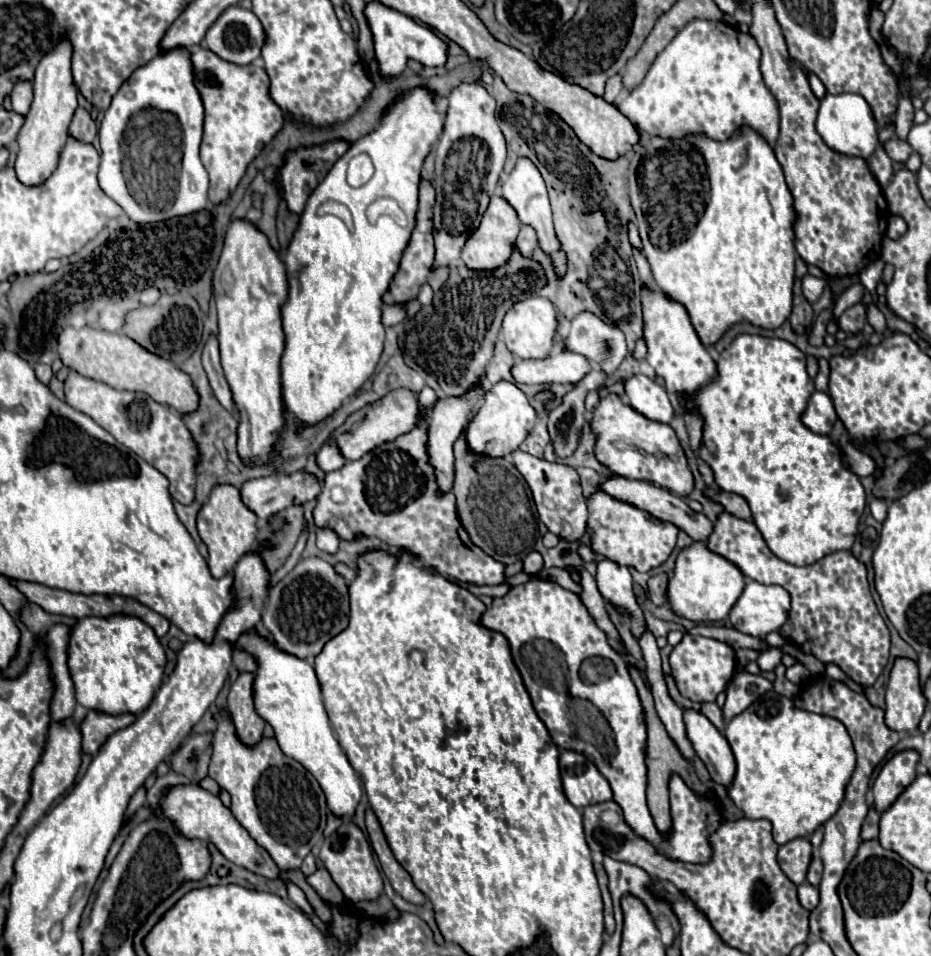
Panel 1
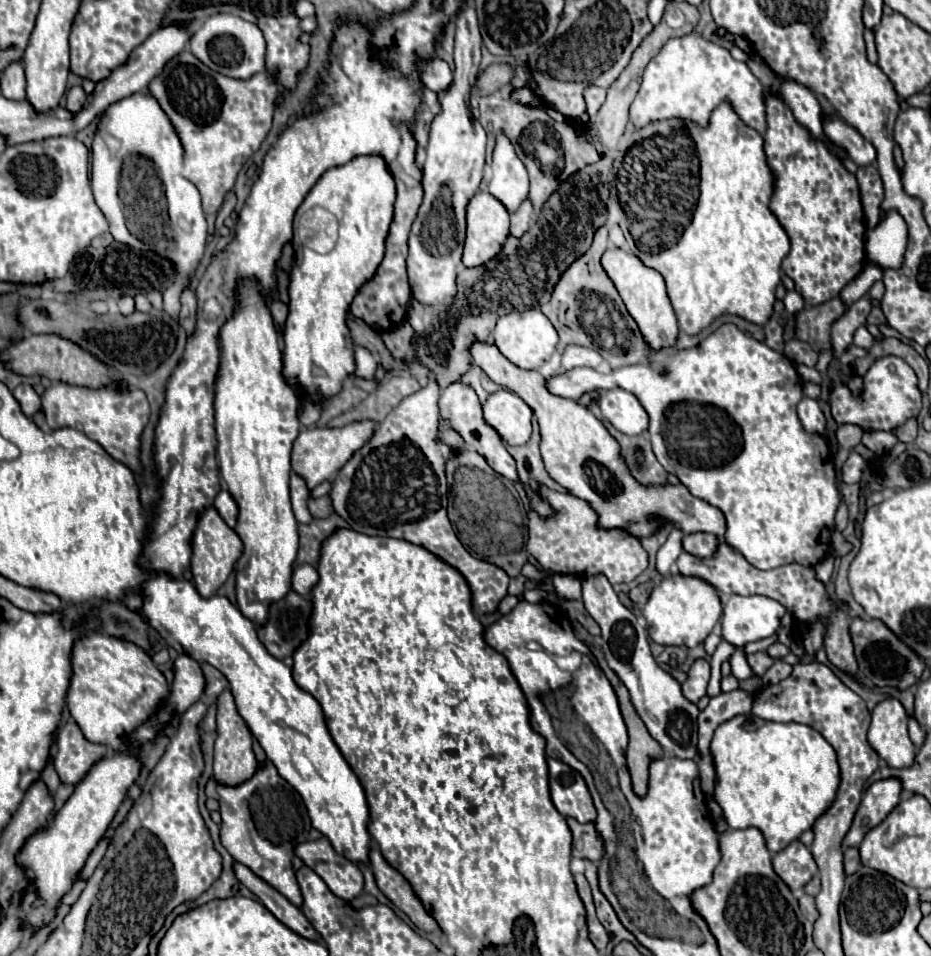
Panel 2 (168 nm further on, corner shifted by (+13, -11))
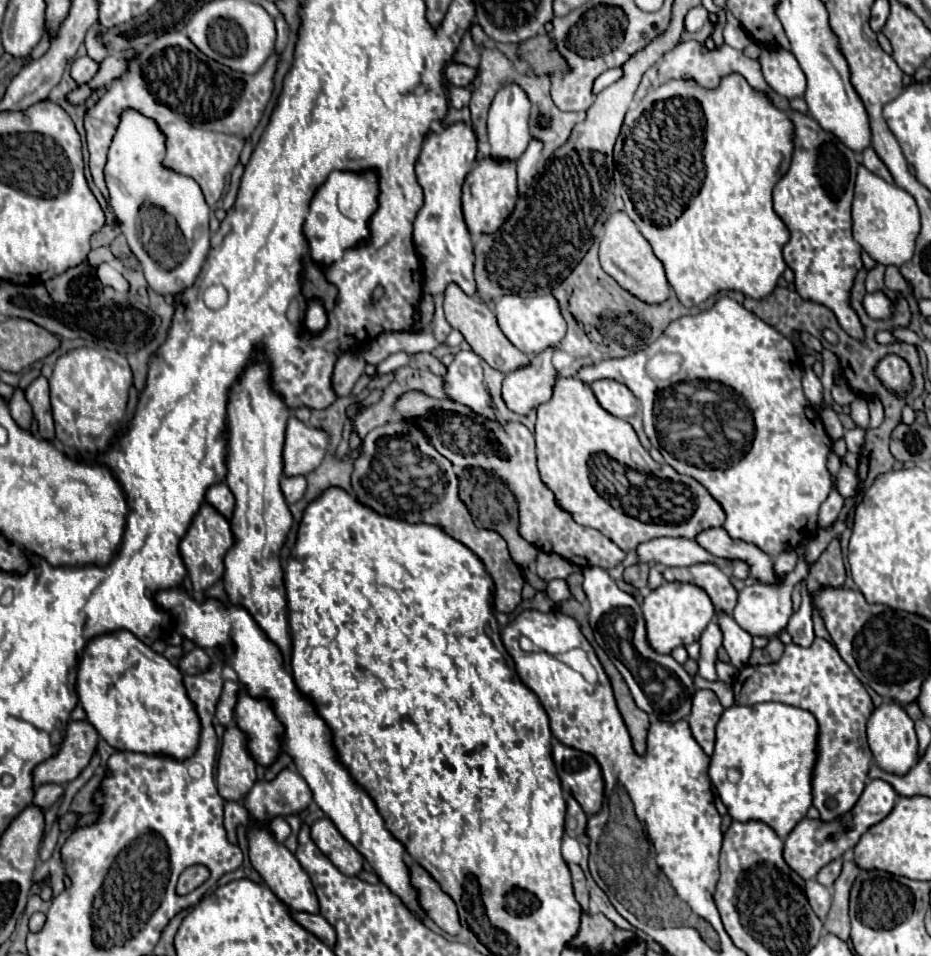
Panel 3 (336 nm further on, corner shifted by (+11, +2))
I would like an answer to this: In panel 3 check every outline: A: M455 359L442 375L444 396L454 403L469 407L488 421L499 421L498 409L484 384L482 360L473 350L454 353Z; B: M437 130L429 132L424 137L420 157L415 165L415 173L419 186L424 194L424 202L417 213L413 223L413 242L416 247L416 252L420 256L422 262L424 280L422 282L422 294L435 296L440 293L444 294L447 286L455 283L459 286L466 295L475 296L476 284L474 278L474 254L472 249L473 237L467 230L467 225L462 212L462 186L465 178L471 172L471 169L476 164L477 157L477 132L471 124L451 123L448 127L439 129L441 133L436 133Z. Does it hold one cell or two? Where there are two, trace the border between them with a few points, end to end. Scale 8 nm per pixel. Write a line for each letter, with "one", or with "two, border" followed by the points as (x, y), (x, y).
A: one
B: one

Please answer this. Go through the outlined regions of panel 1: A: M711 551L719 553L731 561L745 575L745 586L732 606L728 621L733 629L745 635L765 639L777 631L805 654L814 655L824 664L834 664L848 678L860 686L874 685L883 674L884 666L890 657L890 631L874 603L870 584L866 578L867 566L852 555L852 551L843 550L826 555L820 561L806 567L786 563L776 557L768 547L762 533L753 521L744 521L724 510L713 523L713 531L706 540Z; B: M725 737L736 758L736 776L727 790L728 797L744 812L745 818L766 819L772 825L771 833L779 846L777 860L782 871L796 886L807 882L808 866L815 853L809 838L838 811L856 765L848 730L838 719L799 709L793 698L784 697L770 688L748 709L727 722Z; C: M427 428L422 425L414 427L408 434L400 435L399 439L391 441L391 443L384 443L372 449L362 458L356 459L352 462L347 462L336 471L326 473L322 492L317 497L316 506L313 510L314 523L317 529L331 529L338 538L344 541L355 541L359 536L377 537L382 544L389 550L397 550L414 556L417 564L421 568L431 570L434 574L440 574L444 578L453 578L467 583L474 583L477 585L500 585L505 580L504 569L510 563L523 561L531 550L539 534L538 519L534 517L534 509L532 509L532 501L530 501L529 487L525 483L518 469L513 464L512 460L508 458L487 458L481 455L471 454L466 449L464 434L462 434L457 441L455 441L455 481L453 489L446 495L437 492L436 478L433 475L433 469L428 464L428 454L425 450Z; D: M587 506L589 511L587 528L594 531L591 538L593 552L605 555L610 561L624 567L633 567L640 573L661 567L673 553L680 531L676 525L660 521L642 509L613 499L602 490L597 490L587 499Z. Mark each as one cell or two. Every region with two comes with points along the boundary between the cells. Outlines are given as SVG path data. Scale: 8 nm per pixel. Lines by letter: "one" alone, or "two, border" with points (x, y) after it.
A: two, border (745, 578), (751, 577), (764, 584), (779, 584), (789, 595), (787, 619), (777, 631)
B: two, border (808, 838), (794, 838), (778, 845)
C: two, border (451, 492), (454, 496), (457, 517), (469, 538), (504, 566)
D: one

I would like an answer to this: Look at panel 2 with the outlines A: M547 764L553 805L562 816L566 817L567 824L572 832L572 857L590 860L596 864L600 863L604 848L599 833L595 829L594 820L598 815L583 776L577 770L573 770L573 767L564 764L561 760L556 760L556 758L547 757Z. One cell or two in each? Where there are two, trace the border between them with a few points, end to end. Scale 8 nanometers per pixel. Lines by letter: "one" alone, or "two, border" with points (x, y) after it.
A: two, border (566, 817), (570, 816), (580, 822), (590, 821), (593, 823)

